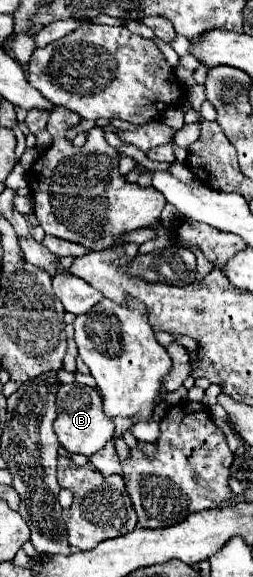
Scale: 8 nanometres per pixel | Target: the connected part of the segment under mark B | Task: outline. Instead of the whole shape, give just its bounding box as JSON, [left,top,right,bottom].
[53,383,115,455]

